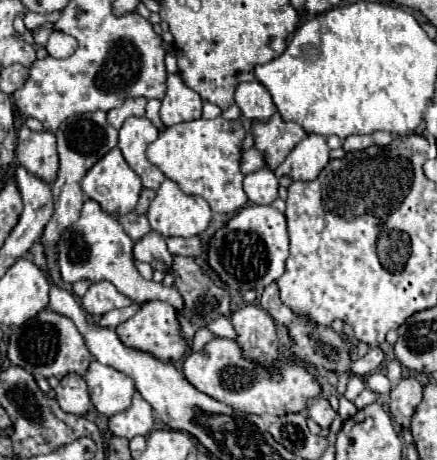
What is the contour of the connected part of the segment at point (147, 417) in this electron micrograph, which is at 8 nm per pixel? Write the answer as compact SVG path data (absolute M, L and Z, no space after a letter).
M133 395L133 403L127 411L109 417L109 431L117 437L133 439L135 435L149 435L153 429L153 407L139 395Z

